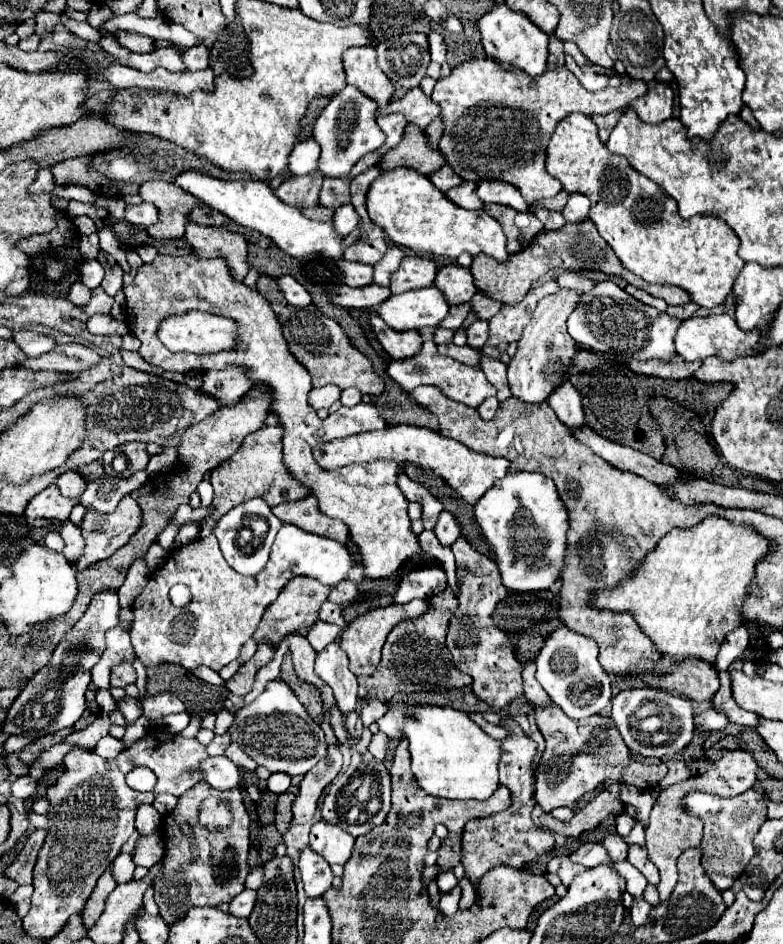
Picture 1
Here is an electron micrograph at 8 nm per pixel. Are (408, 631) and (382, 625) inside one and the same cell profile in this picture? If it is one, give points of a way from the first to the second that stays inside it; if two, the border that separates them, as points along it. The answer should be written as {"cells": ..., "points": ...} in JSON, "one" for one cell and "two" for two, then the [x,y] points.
{"cells":"two","points":[[381,653],[390,631],[398,623],[408,619],[417,619],[428,612]]}

